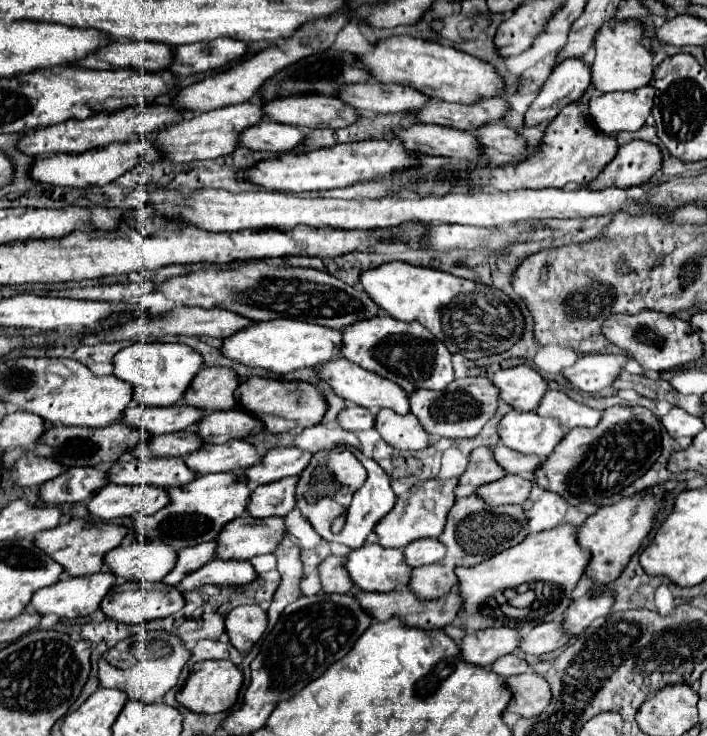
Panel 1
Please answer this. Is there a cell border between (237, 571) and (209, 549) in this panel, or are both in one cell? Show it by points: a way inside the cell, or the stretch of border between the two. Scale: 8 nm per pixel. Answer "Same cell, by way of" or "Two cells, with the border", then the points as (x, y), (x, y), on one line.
Two cells, with the border (176, 586), (181, 583), (181, 580), (185, 579), (185, 576), (196, 572), (214, 559)

